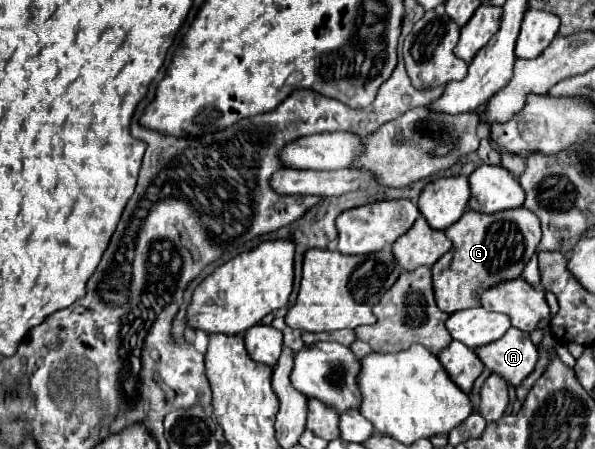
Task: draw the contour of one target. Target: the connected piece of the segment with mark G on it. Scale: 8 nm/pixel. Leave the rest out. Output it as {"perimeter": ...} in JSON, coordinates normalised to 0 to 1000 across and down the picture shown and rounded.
{"perimeter":[[[884,463],[844,468],[834,477],[783,468],[780,481],[763,494],[746,521],[760,535],[756,579],[746,575],[753,592],[726,597],[726,633],[736,686],[753,699],[807,682],[807,655],[820,637],[871,619],[891,570],[901,561],[911,526],[901,477]]]}

